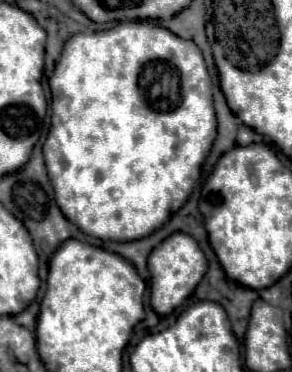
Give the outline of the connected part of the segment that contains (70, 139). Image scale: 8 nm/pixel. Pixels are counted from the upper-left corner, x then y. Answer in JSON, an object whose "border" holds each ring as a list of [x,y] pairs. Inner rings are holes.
{"border":[[[123,21],[107,31],[75,33],[75,39],[65,41],[49,87],[51,129],[43,155],[63,215],[83,233],[109,241],[143,239],[165,225],[191,195],[217,135],[211,79],[199,47],[165,27],[141,21]]]}

